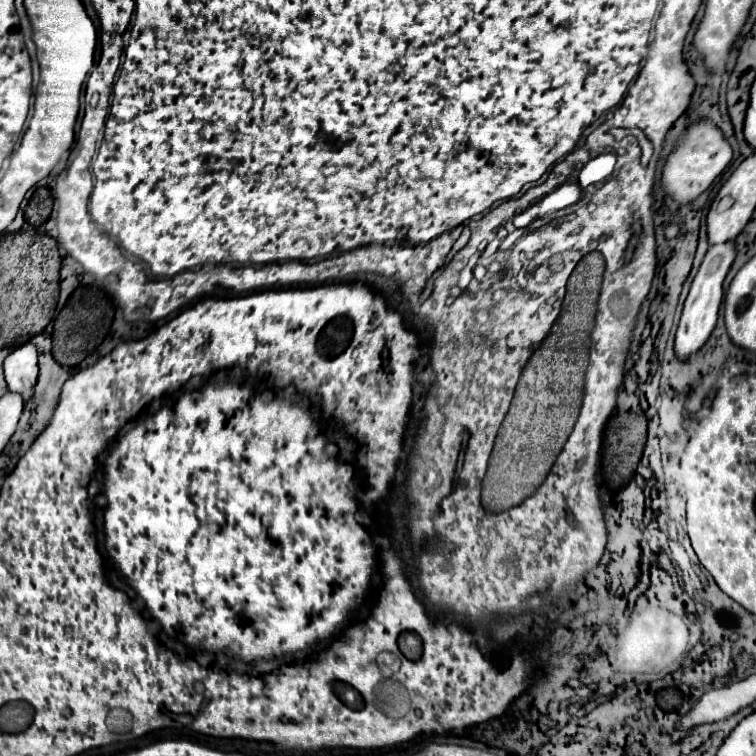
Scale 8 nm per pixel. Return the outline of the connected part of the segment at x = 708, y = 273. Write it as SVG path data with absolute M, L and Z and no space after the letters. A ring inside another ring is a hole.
M730 240L728 244L712 244L698 268L698 274L690 286L688 298L684 302L684 310L682 310L682 318L678 324L678 332L676 332L676 354L680 358L688 358L690 354L694 354L696 350L700 350L704 346L704 342L708 340L710 332L714 330L716 318L718 318L718 308L722 302L722 282L732 266L736 258L736 240Z

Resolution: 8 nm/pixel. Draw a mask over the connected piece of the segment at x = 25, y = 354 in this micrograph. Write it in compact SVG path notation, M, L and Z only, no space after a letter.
M24 344L18 346L14 352L8 354L4 360L4 374L8 382L8 390L24 396L28 402L34 396L34 388L38 382L38 360L36 360L36 346Z

